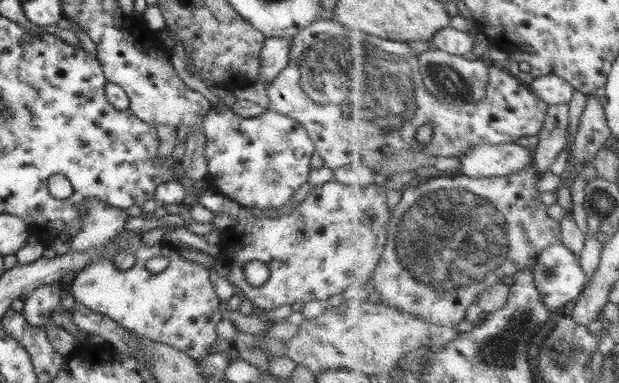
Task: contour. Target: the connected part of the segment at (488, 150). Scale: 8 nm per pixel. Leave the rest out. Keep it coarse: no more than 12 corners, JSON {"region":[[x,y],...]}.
{"region":[[481,143],[459,160],[459,174],[507,176],[529,168],[534,150]]}

